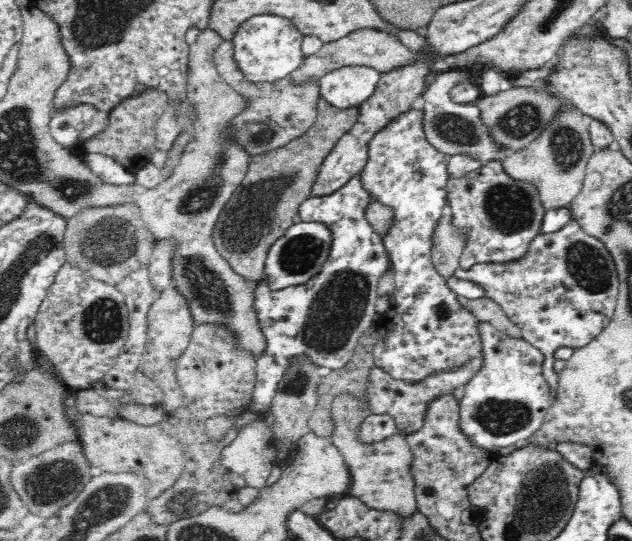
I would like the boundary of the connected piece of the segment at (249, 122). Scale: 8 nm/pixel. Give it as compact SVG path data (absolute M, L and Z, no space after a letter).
M227 39L215 50L213 61L222 79L244 100L242 111L228 120L228 140L240 146L249 160L253 156L285 147L313 126L318 114L317 102L321 97L319 81L297 83L291 79L291 75L274 81L251 81L243 75L233 55L233 41Z

